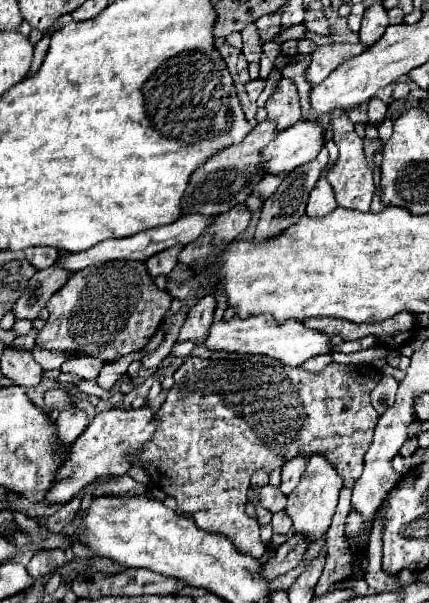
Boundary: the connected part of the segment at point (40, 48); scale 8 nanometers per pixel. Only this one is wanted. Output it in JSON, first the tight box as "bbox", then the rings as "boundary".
{"bbox":[29,33,51,74],"boundary":[[[49,33],[44,34],[44,37],[34,46],[33,60],[31,63],[31,70],[29,74],[36,73],[43,63],[43,60],[49,48],[49,43],[51,39],[50,36],[51,34]]]}

